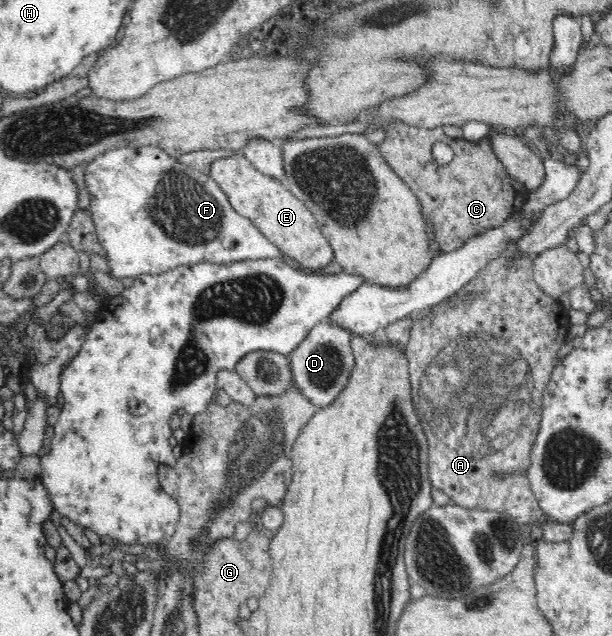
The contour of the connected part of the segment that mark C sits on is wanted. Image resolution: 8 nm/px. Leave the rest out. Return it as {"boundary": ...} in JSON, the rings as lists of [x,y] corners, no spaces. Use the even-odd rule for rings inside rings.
{"boundary":[[[405,122],[386,128],[389,131],[388,137],[382,143],[376,145],[377,149],[381,156],[386,159],[386,163],[391,167],[391,170],[419,199],[425,218],[427,218],[427,221],[431,221],[431,233],[435,234],[434,245],[439,245],[439,249],[443,252],[453,251],[461,247],[471,237],[477,236],[490,228],[501,226],[529,199],[528,187],[525,187],[521,181],[517,181],[507,172],[503,163],[497,158],[494,149],[490,146],[489,137],[481,139],[480,143],[471,143],[463,137],[459,139],[449,137],[442,126],[427,129]],[[439,141],[449,144],[449,147],[452,147],[453,152],[455,152],[453,160],[448,165],[439,165],[432,157],[431,147]]]}

